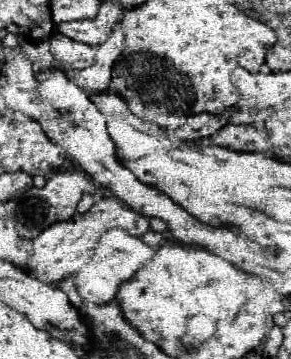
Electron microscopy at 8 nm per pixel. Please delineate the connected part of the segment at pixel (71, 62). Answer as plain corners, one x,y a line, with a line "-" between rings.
55,34
49,42
49,52
57,62
69,70
83,70
95,62
95,52
91,46
75,42
63,34

